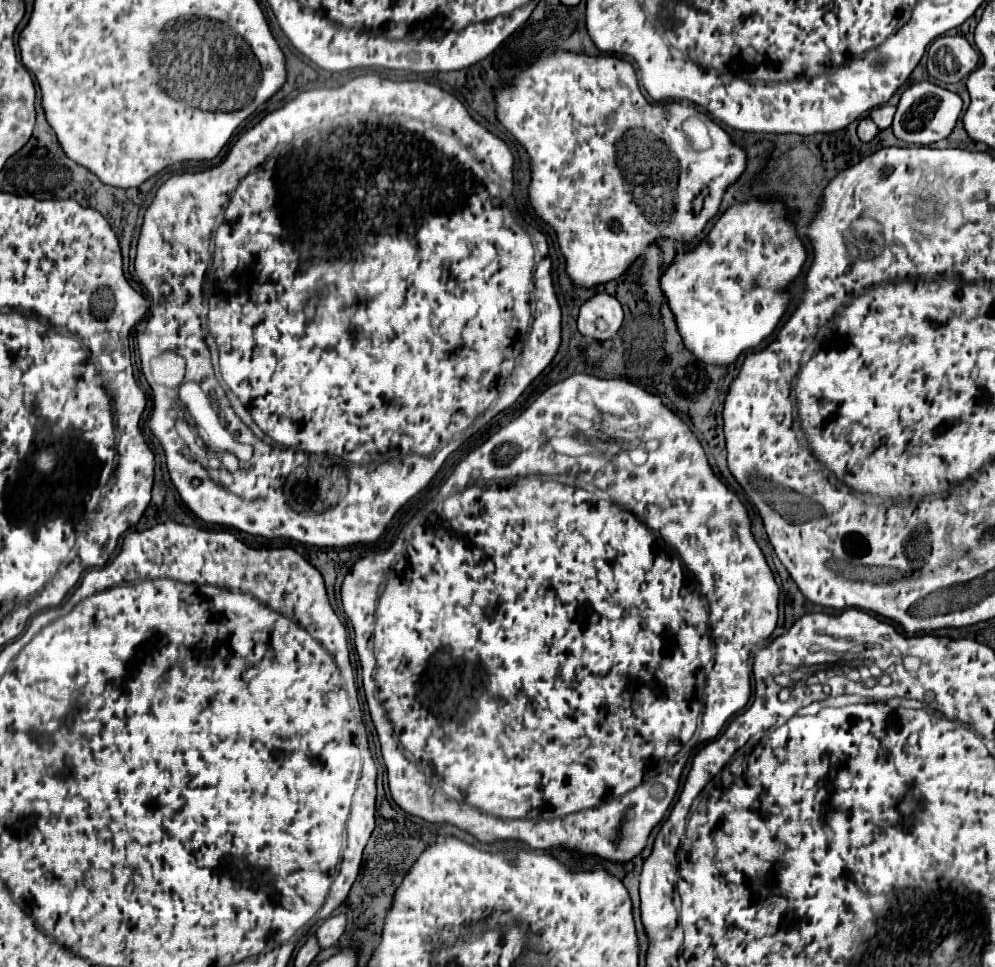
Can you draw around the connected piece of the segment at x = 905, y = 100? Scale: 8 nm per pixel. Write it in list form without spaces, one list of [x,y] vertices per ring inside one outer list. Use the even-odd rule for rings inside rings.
[[[930,81],[914,83],[902,93],[898,111],[894,115],[892,131],[898,139],[902,139],[910,145],[930,145],[930,143],[936,143],[950,135],[960,111],[962,111],[962,99],[956,93],[946,91]]]

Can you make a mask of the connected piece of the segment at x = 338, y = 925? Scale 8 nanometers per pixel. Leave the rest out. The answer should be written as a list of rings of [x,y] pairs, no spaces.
[[[334,915],[334,917],[326,919],[316,931],[316,939],[318,939],[320,949],[332,947],[340,939],[340,935],[344,933],[344,927],[346,927],[346,917],[344,915]]]

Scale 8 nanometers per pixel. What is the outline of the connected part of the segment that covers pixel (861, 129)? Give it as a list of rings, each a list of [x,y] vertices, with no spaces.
[[[864,117],[860,123],[858,123],[858,137],[862,141],[872,141],[878,133],[878,127],[874,125],[874,121],[870,117]]]

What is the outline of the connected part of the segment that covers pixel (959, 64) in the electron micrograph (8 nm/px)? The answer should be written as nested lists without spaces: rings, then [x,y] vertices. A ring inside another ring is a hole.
[[[960,35],[938,37],[928,47],[928,73],[938,83],[958,83],[978,65],[978,53]]]

